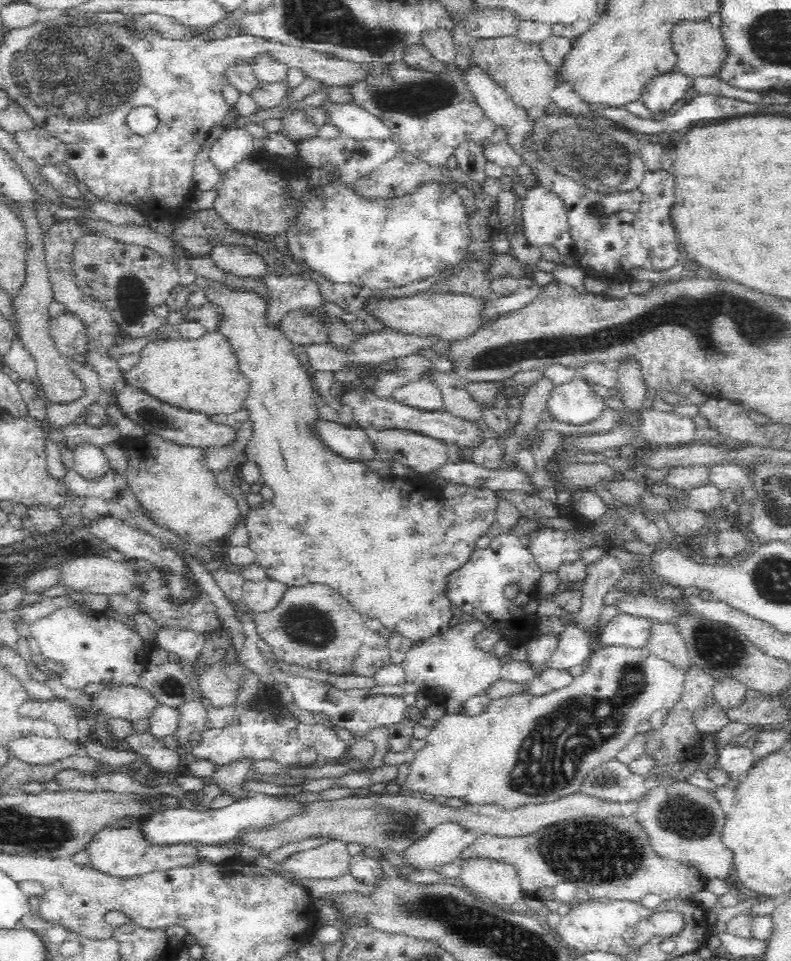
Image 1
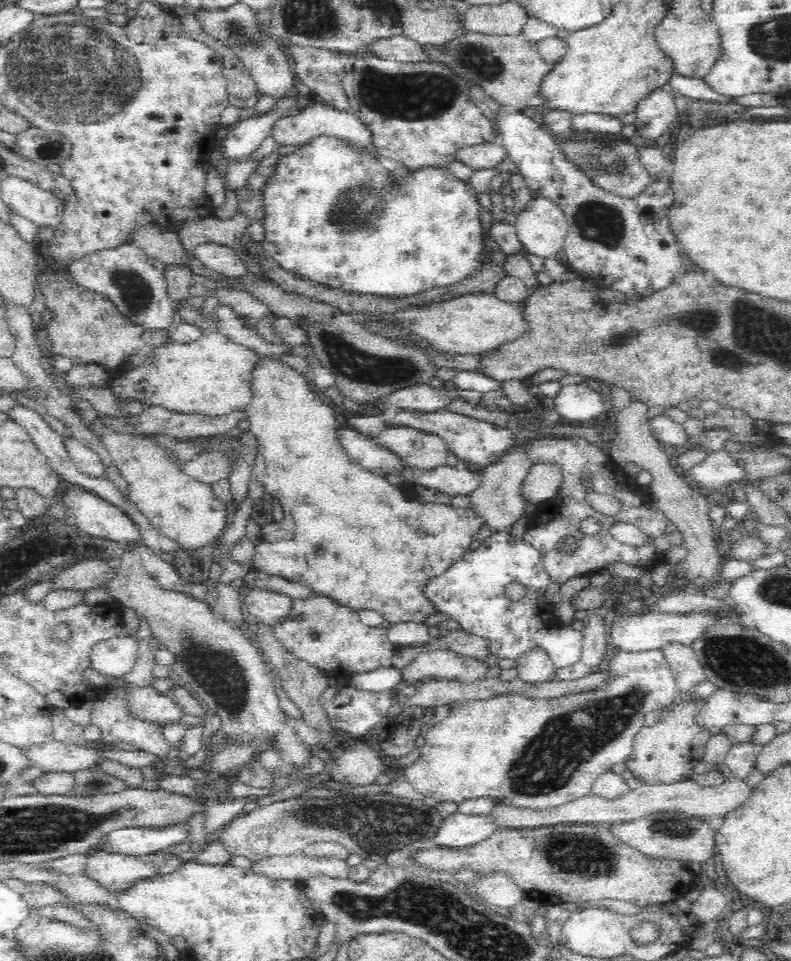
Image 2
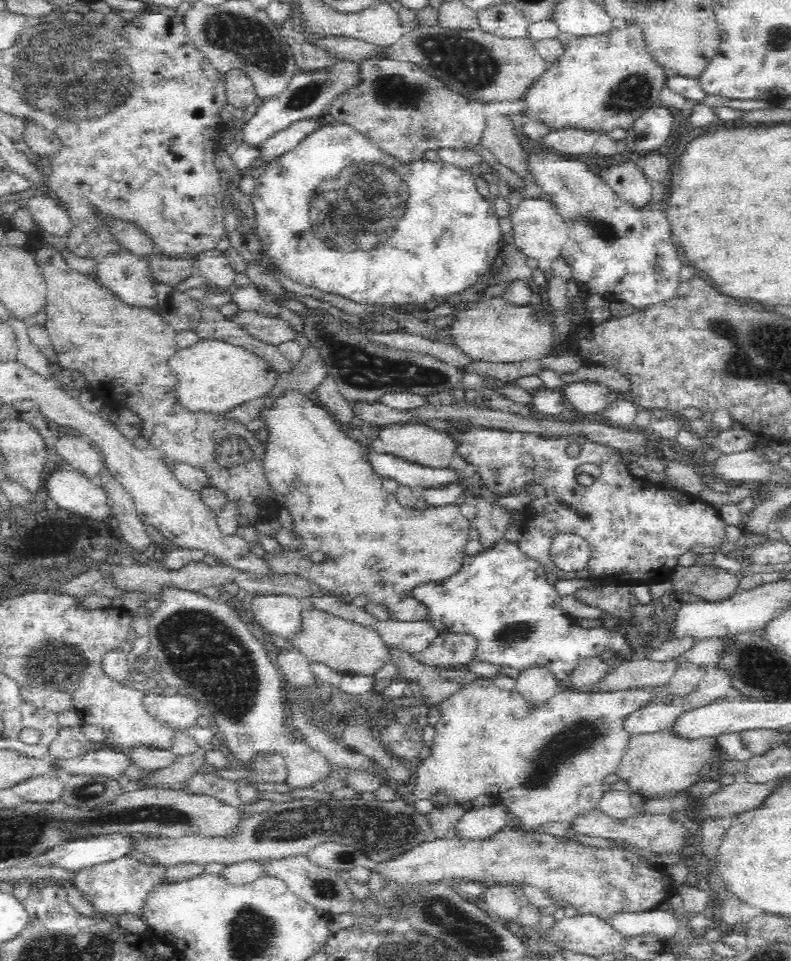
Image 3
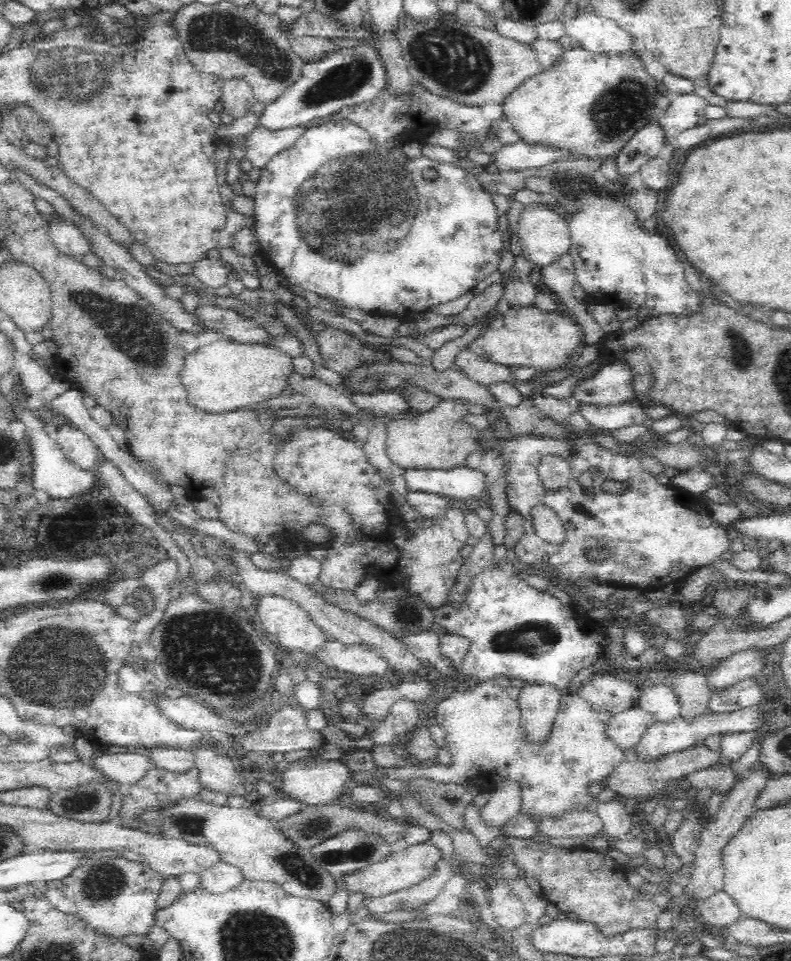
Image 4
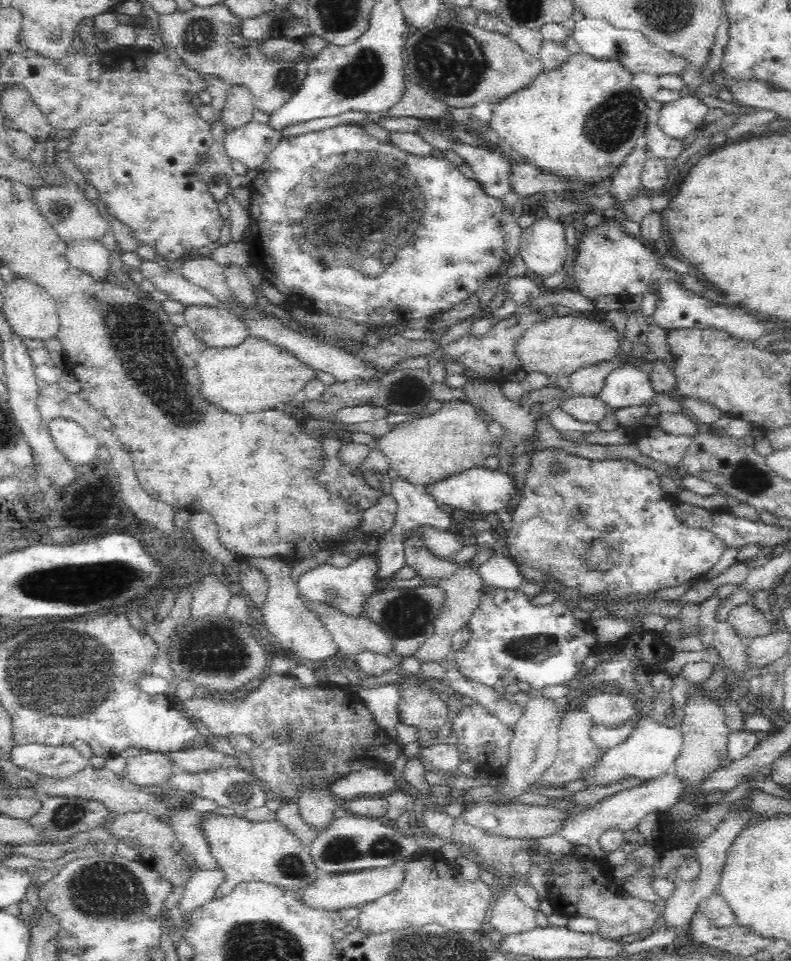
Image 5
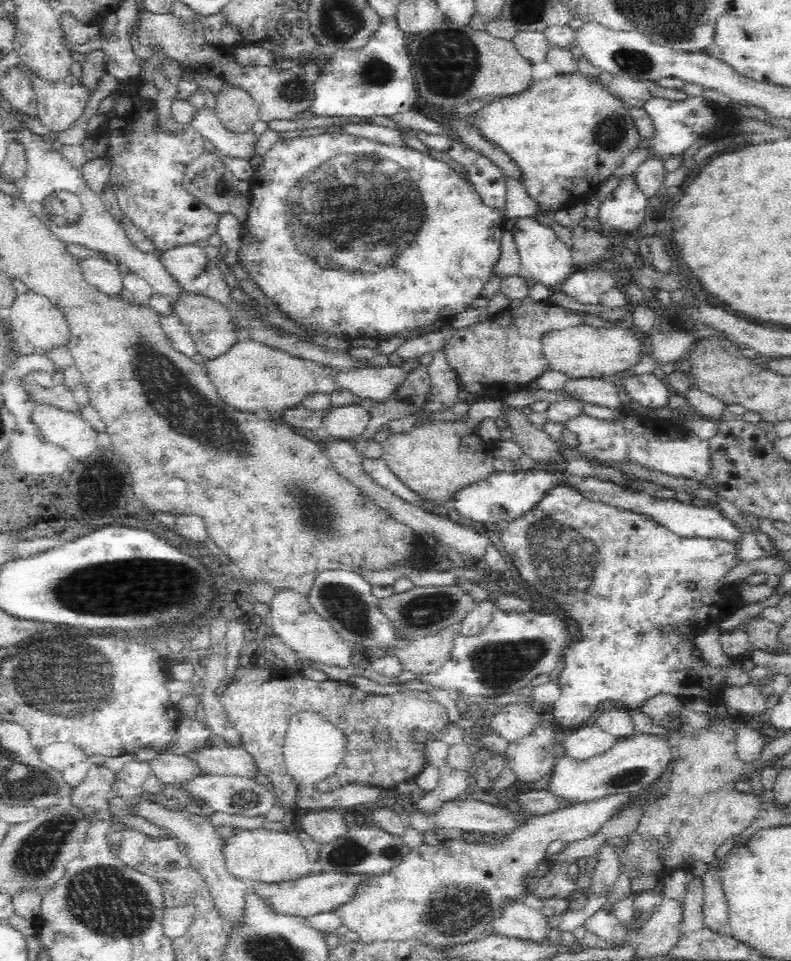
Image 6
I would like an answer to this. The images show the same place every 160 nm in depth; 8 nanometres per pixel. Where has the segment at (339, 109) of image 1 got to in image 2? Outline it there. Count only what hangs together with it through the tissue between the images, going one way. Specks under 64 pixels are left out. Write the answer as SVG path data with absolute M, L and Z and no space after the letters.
M315 97L297 116L284 116L273 122L271 135L277 144L282 146L292 144L305 144L318 136L334 136L338 140L344 140L352 147L368 146L372 143L372 130L370 127L356 116L356 113L338 110L326 101Z

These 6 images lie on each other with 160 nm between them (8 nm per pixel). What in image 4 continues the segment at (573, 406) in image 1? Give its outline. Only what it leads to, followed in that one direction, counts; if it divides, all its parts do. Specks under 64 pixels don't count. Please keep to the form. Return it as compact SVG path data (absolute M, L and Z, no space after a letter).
M612 362L592 378L580 380L575 385L573 397L579 404L596 407L639 402L639 395L629 387L632 377L630 369L622 362Z

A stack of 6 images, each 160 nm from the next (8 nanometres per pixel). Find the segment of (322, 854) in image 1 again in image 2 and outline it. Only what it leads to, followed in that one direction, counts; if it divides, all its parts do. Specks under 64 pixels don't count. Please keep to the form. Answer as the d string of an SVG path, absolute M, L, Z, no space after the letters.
M298 853L292 856L272 856L257 862L252 867L255 872L264 873L270 879L286 879L304 882L316 876L325 876L338 880L348 876L348 864L340 858L307 856Z

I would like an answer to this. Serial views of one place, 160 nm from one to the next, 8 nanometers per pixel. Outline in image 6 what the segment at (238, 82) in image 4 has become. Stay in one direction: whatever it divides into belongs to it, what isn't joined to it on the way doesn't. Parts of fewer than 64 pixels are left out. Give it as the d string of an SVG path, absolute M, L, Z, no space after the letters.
M240 87L220 89L216 94L216 115L228 130L243 133L259 120L259 108L250 93Z

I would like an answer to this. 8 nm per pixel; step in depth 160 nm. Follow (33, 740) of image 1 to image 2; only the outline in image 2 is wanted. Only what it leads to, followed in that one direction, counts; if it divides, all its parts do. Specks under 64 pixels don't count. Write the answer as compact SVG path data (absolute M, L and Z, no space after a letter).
M56 740L22 748L22 754L33 764L43 767L45 773L74 774L100 759L99 751L94 748L56 742Z

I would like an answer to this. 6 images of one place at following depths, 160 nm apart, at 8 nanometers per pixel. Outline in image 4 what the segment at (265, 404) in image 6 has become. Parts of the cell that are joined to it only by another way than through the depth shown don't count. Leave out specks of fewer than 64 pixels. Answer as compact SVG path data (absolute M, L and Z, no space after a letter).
M218 339L187 353L180 368L190 406L208 410L210 414L232 412L251 404L271 399L287 384L286 376L294 372L290 356L278 348L263 344L242 344Z

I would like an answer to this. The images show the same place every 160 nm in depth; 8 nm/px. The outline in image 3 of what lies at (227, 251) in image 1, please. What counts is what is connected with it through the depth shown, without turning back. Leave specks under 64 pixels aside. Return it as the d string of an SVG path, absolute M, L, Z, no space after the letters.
M204 250L196 260L196 272L202 274L212 285L227 288L235 279L234 268L230 260L220 250Z

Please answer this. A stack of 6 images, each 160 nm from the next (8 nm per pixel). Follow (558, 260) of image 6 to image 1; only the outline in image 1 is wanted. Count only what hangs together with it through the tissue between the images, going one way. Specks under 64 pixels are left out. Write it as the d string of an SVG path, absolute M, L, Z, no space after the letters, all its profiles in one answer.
M535 185L521 191L521 220L527 240L535 246L552 246L569 230L567 210L558 193Z

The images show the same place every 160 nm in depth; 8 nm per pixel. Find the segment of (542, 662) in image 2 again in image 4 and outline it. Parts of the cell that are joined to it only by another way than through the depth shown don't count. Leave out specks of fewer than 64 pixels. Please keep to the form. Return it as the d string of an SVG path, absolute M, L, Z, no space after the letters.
M524 683L517 701L519 702L523 728L525 728L527 736L531 738L531 742L544 742L550 736L550 729L552 729L554 718L556 718L560 706L559 700L564 693L550 683Z

